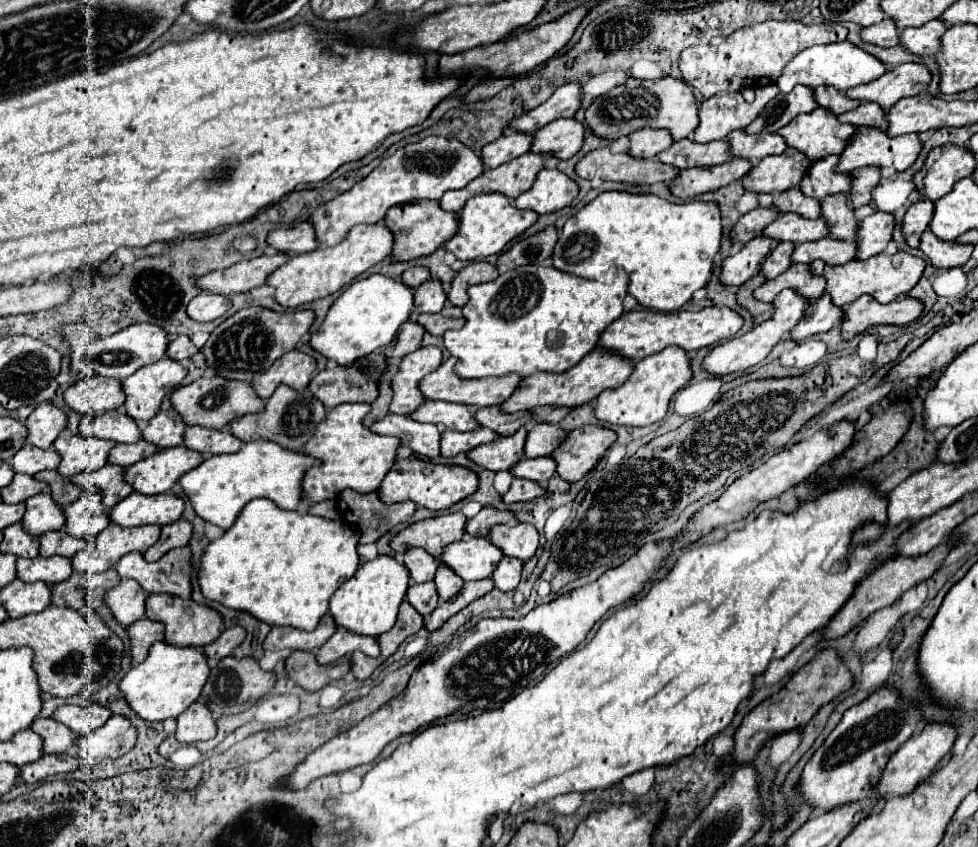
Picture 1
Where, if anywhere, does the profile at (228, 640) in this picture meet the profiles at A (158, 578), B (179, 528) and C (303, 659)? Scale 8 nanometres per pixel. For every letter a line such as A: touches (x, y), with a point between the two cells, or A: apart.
A: apart
B: apart
C: apart

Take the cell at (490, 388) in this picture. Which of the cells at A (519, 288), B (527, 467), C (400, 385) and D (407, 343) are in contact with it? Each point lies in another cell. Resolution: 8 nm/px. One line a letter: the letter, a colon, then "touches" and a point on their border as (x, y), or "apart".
A: touches (481, 377)
B: apart
C: touches (423, 378)
D: apart

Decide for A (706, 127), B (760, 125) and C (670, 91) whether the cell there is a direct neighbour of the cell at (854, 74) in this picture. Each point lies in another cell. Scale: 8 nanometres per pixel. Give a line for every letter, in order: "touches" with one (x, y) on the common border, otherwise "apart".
A: touches (777, 86)
B: touches (796, 85)
C: apart

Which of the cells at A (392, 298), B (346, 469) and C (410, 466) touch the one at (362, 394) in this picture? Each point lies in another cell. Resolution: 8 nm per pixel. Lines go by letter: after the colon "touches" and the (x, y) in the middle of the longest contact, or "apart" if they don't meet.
A: touches (359, 357)
B: touches (349, 402)
C: apart

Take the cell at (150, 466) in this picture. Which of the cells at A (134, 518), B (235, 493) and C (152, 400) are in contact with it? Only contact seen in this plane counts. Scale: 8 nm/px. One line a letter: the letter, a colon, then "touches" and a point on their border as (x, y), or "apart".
A: touches (150, 494)
B: touches (192, 468)
C: apart

